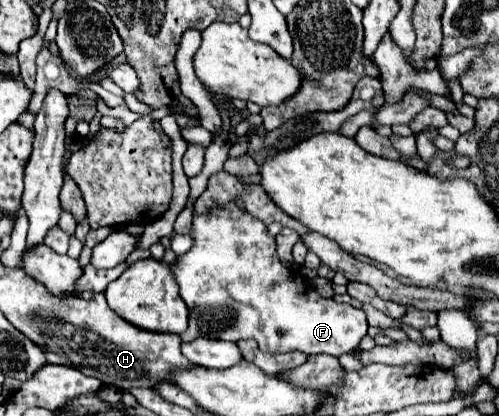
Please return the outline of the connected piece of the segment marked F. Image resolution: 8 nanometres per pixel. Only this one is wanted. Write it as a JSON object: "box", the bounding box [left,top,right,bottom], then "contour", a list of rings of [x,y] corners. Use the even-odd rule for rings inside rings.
{"box":[172,203,368,357],"contour":[[[234,203],[224,207],[210,209],[208,213],[194,215],[191,235],[194,239],[192,249],[176,259],[172,269],[174,279],[180,287],[180,297],[184,299],[190,311],[188,329],[180,335],[184,341],[192,341],[198,337],[222,339],[222,341],[242,341],[254,339],[264,353],[290,353],[302,351],[306,355],[328,353],[340,357],[358,349],[360,339],[368,333],[366,313],[362,309],[354,309],[348,303],[336,303],[334,299],[326,299],[318,295],[316,289],[308,287],[308,283],[298,275],[284,267],[276,255],[276,241],[268,235],[268,227],[252,217],[250,213],[242,211]],[[202,309],[224,311],[230,315],[202,315]]]}

